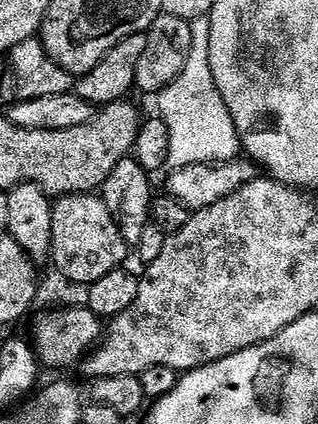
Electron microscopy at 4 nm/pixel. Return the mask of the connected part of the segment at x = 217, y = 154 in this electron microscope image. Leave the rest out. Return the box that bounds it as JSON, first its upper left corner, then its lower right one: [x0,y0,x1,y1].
[156,19,242,169]

